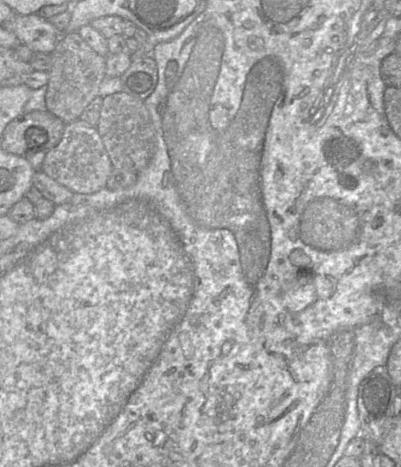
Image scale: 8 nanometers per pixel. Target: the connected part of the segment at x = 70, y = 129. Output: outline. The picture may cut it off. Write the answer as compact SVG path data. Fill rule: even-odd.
M79 118L66 124L59 144L45 153L40 170L73 193L92 194L107 187L113 165L97 127Z

